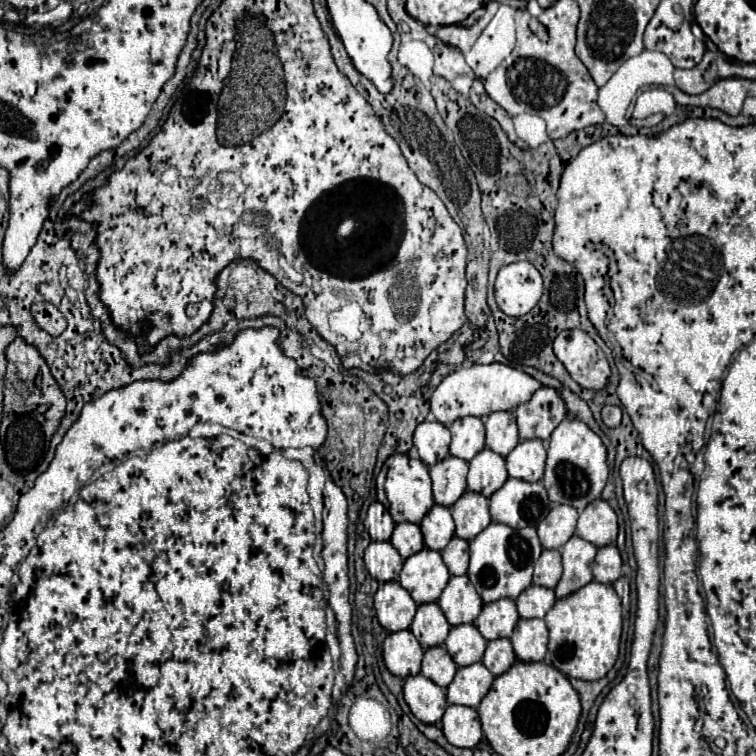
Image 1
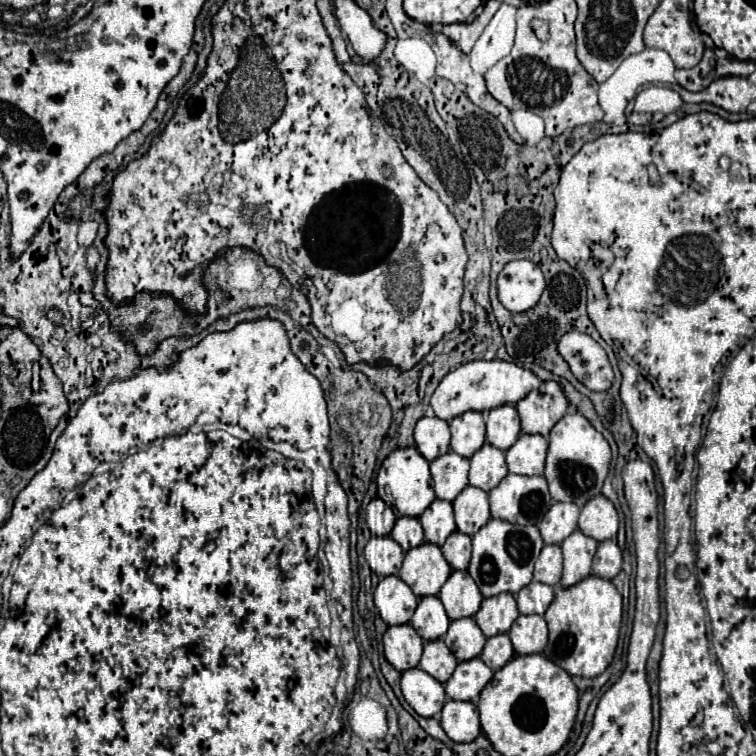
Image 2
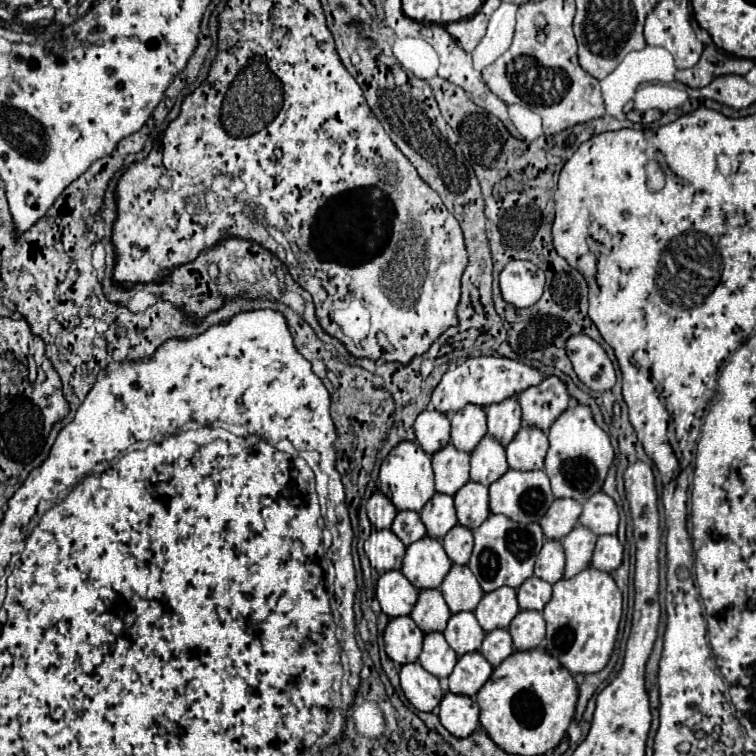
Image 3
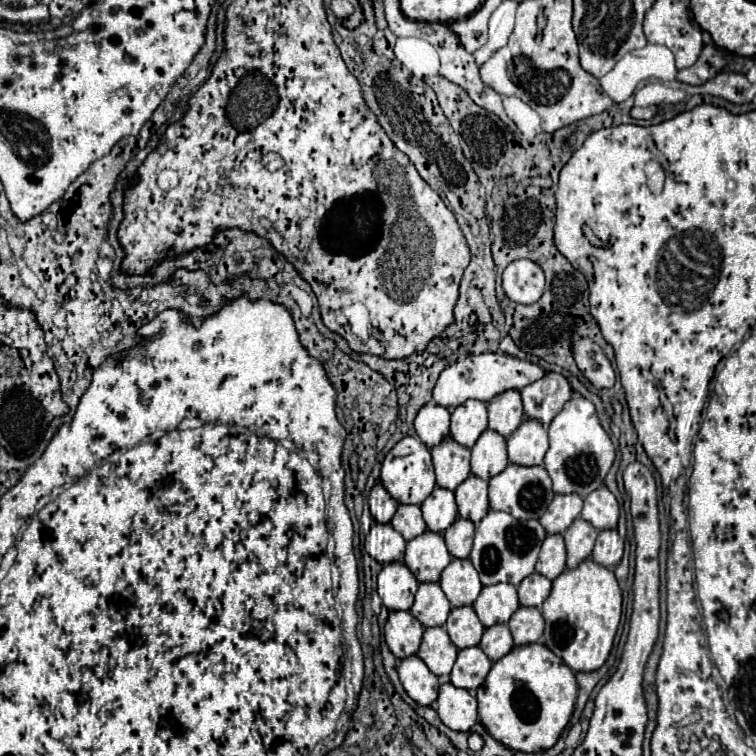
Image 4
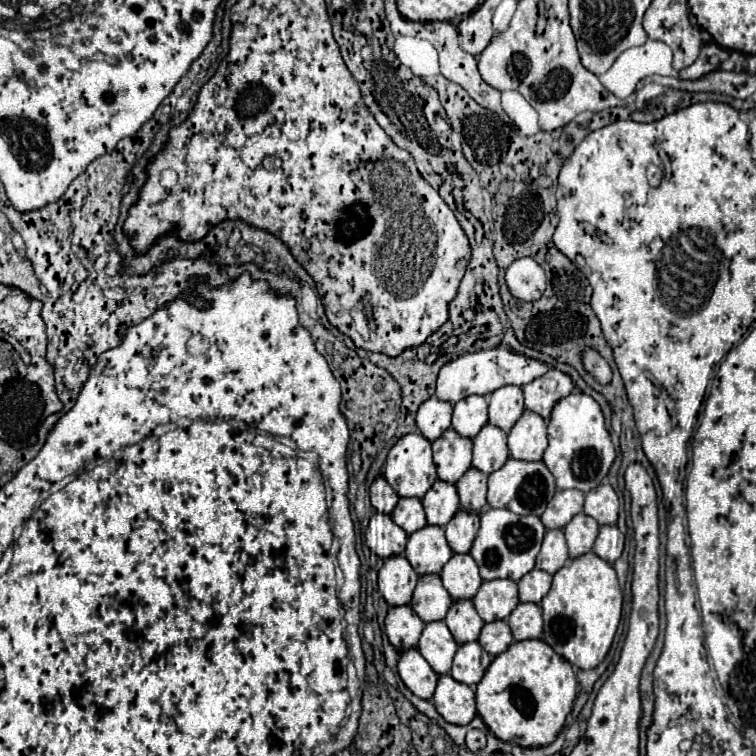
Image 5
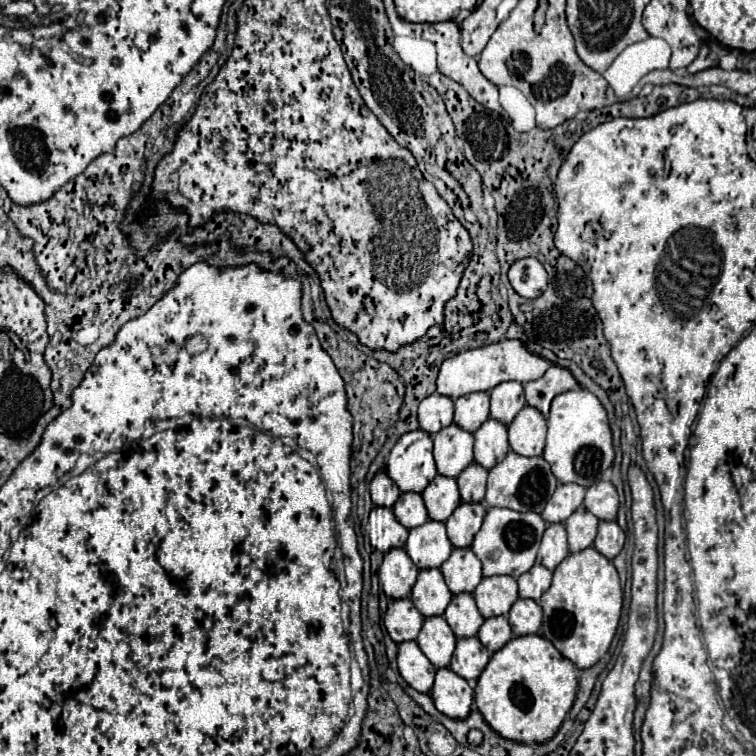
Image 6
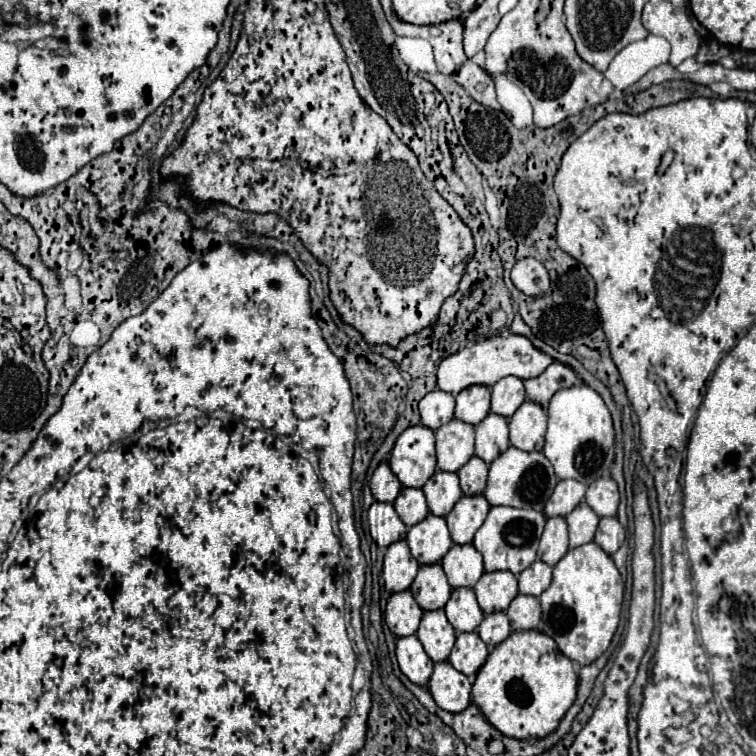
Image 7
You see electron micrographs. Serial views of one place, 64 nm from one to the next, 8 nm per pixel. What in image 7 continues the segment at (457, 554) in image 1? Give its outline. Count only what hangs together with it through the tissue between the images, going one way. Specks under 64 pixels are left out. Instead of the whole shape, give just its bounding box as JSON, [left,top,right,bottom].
[446,494,490,544]

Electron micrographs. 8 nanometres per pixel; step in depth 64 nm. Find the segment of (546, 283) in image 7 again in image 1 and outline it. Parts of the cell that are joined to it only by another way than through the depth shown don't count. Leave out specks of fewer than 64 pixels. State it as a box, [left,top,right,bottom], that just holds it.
[496,262,542,316]

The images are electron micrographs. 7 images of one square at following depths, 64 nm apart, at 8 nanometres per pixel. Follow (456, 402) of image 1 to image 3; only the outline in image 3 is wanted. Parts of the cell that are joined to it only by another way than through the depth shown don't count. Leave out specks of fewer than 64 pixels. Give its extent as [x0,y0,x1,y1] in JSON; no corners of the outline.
[432,356,544,414]

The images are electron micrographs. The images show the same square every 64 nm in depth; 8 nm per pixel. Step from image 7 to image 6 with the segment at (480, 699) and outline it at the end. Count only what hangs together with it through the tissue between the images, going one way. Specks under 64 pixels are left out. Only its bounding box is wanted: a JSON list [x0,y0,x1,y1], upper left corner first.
[474,634,576,744]

